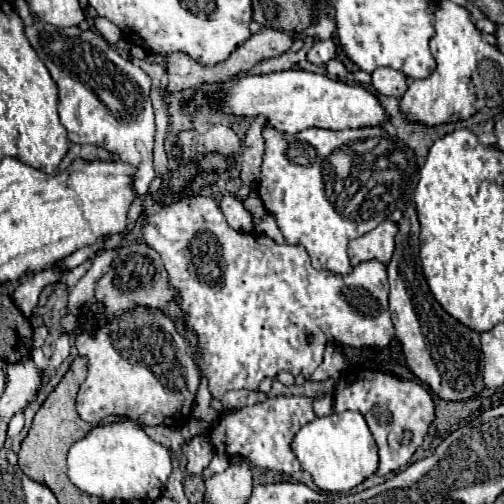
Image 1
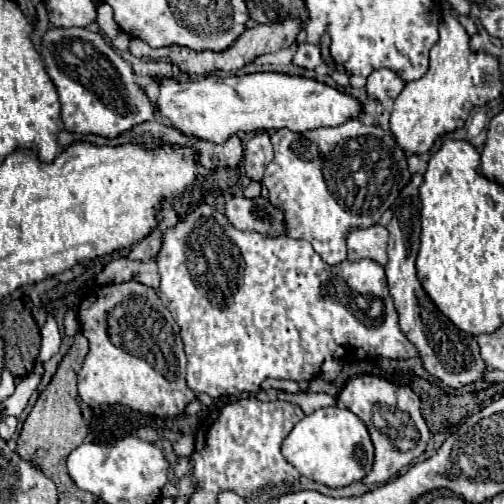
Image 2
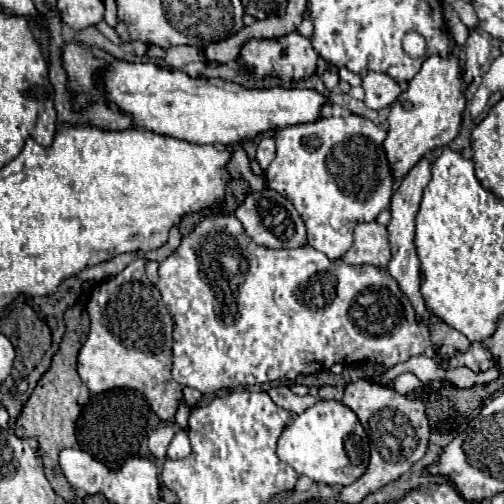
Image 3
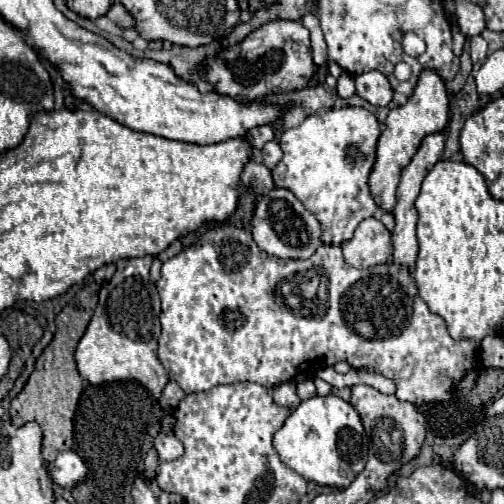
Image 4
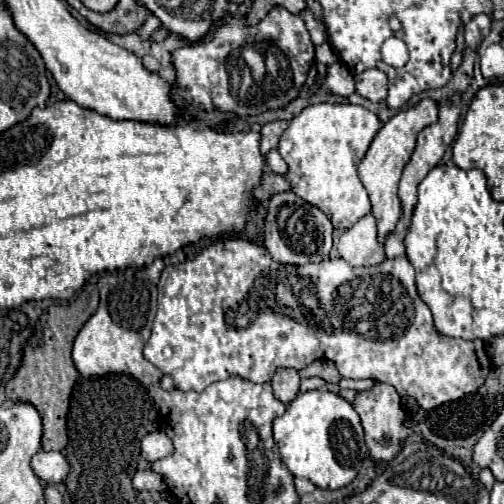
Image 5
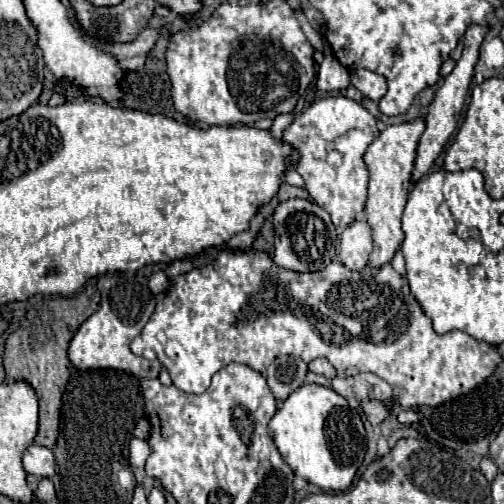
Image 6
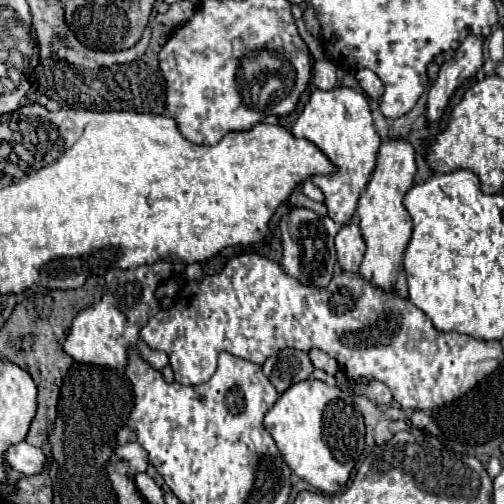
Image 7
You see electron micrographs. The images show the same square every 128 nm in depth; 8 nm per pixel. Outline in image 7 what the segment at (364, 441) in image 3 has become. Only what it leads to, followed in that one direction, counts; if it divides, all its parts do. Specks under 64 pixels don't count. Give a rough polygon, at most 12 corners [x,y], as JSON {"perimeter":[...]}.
{"perimeter":[[292,384],[264,428],[284,462],[328,494],[364,450],[354,398]]}

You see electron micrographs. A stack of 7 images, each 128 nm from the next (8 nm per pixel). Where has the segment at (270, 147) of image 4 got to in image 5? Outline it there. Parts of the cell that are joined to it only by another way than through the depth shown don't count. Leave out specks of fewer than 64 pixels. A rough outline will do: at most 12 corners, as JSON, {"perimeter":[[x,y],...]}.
{"perimeter":[[278,150],[266,154],[268,168],[276,174],[286,174],[288,166]]}

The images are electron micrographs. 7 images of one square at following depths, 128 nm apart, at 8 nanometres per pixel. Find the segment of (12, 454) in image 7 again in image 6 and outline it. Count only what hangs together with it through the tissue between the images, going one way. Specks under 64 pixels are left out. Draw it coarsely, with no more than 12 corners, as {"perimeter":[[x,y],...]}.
{"perimeter":[[30,444],[22,454],[26,474],[50,478],[56,460],[50,448]]}

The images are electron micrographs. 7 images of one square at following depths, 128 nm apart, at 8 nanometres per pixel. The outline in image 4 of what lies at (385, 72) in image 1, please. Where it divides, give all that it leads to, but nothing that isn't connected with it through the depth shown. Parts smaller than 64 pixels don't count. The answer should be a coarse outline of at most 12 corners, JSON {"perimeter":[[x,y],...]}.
{"perimeter":[[378,70],[356,76],[356,94],[374,106],[394,96]]}

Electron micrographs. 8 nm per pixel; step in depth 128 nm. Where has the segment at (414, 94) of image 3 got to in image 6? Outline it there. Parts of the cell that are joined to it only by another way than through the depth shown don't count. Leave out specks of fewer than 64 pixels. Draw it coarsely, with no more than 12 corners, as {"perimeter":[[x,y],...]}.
{"perimeter":[[422,120],[388,126],[364,156],[370,170],[368,266],[404,240]]}

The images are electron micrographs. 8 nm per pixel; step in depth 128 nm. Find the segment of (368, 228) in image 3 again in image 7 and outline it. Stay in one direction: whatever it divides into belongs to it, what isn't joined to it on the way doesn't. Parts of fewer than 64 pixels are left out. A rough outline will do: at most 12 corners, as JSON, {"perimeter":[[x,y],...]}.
{"perimeter":[[356,222],[334,238],[338,264],[358,272],[364,258],[364,238]]}

